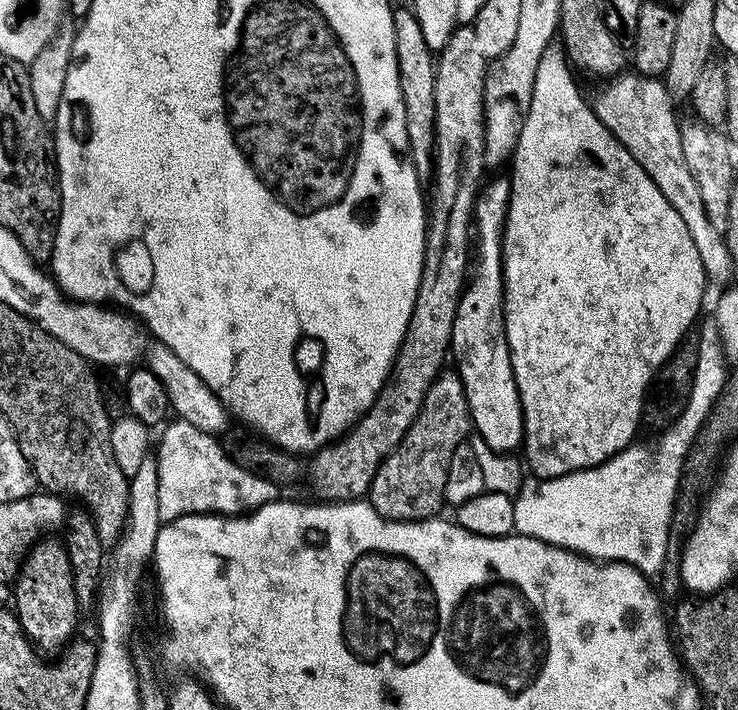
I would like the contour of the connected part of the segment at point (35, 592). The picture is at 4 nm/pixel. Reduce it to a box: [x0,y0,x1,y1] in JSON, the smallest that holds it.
[14,539,82,654]

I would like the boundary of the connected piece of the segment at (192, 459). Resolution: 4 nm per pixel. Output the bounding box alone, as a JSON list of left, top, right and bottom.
[154,418,277,521]

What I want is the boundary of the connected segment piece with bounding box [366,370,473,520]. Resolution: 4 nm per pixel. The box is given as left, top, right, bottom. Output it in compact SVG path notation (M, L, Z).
M441 371L422 402L418 418L414 418L402 442L382 462L368 491L367 503L387 520L433 519L439 513L436 511L446 504L444 491L450 458L454 458L454 450L469 439L472 431L471 414L458 372Z

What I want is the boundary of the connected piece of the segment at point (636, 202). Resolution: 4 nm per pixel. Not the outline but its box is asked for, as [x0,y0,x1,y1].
[503,46,706,477]

